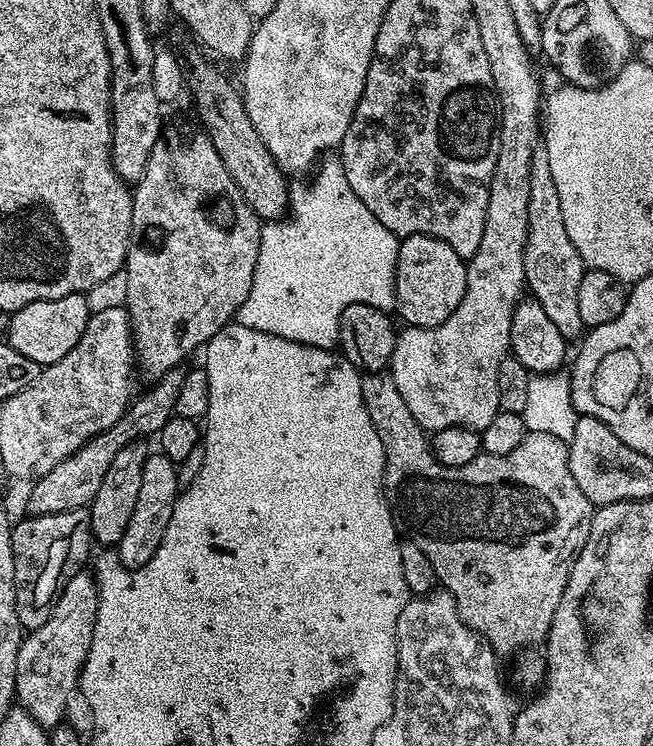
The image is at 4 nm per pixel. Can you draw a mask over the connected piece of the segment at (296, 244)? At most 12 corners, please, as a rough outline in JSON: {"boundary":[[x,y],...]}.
{"boundary":[[313,173],[296,224],[261,225],[255,272],[298,278],[332,324],[391,311],[399,237]]}

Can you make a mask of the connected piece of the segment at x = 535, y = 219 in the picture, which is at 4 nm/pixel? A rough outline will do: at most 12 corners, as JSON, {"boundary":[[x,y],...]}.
{"boundary":[[530,162],[524,283],[565,338],[585,331],[585,270],[550,174]]}

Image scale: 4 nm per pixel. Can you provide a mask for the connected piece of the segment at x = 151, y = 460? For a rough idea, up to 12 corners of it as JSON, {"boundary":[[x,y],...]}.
{"boundary":[[159,450],[118,545],[125,568],[146,566],[162,546],[181,493],[177,467]]}

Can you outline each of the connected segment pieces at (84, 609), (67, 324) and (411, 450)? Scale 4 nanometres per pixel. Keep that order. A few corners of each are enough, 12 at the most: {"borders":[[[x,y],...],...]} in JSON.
{"borders":[[[81,570],[18,650],[16,697],[65,719],[94,642],[100,586]],[[83,292],[11,313],[6,343],[41,366],[78,346]],[[360,377],[393,517],[501,657],[545,639],[594,506],[554,434],[447,468]]]}

